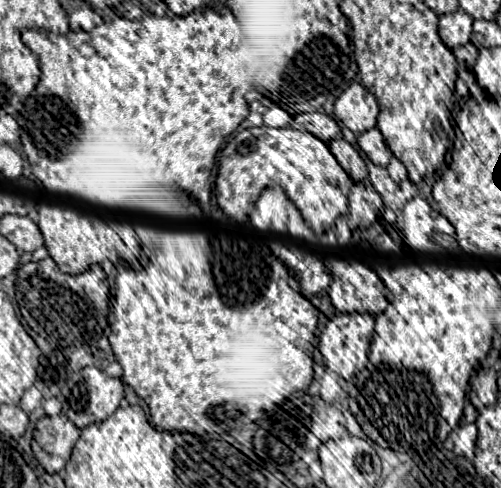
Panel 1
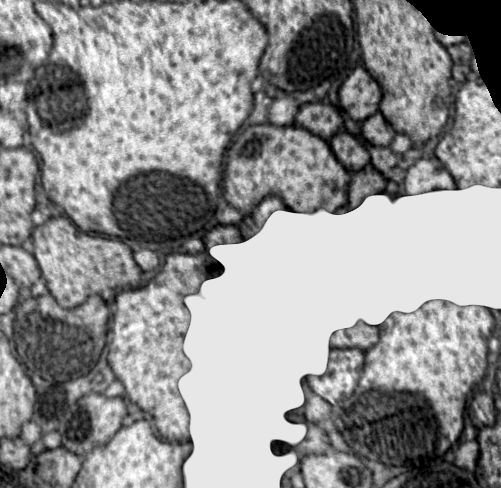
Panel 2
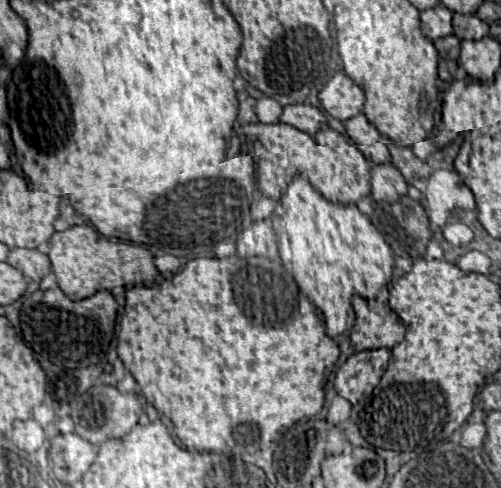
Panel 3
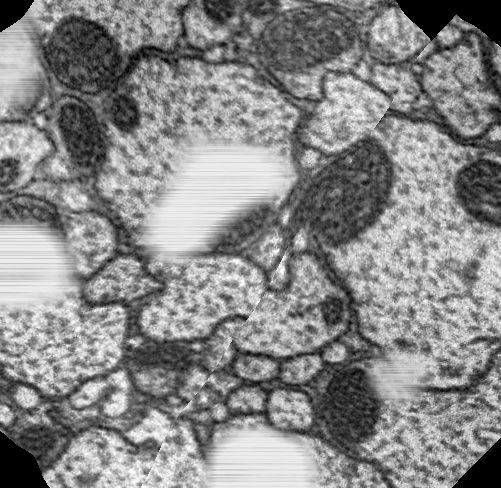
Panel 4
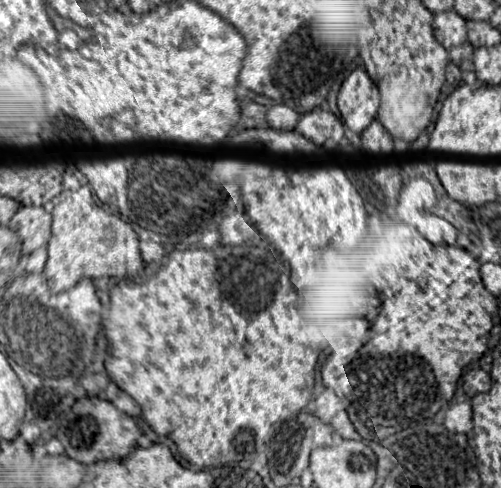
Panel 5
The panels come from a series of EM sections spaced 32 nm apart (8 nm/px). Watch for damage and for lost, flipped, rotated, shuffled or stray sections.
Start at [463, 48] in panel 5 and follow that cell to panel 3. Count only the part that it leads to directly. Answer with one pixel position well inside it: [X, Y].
[449, 47]

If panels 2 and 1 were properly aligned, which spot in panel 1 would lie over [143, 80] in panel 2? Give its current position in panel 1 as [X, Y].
[137, 96]

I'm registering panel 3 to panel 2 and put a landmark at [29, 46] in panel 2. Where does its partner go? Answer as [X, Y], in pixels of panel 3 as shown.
[4, 43]

